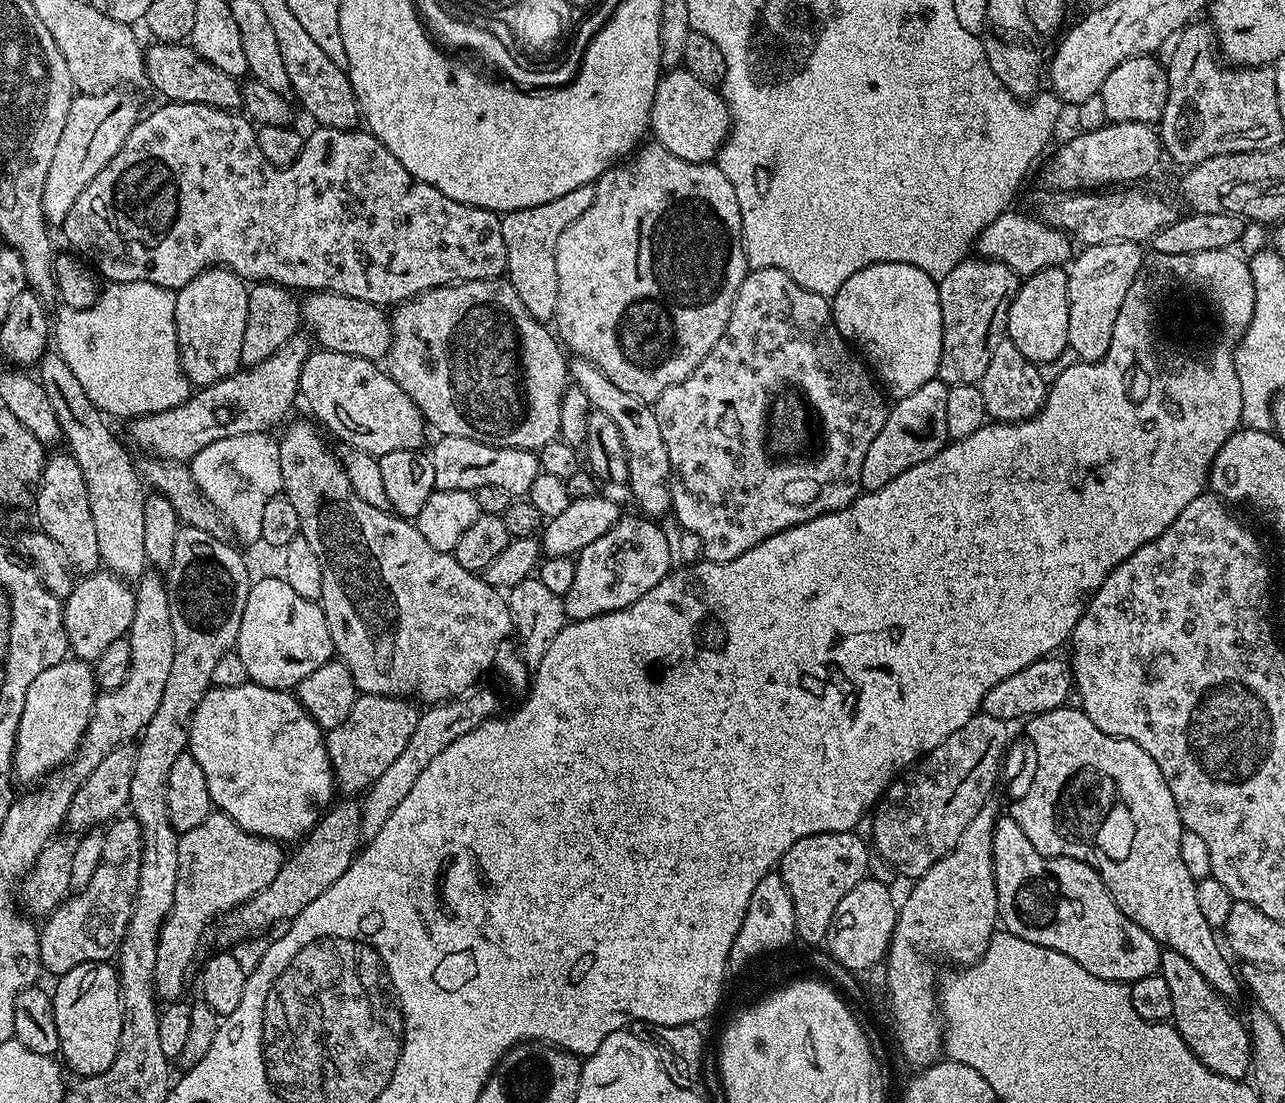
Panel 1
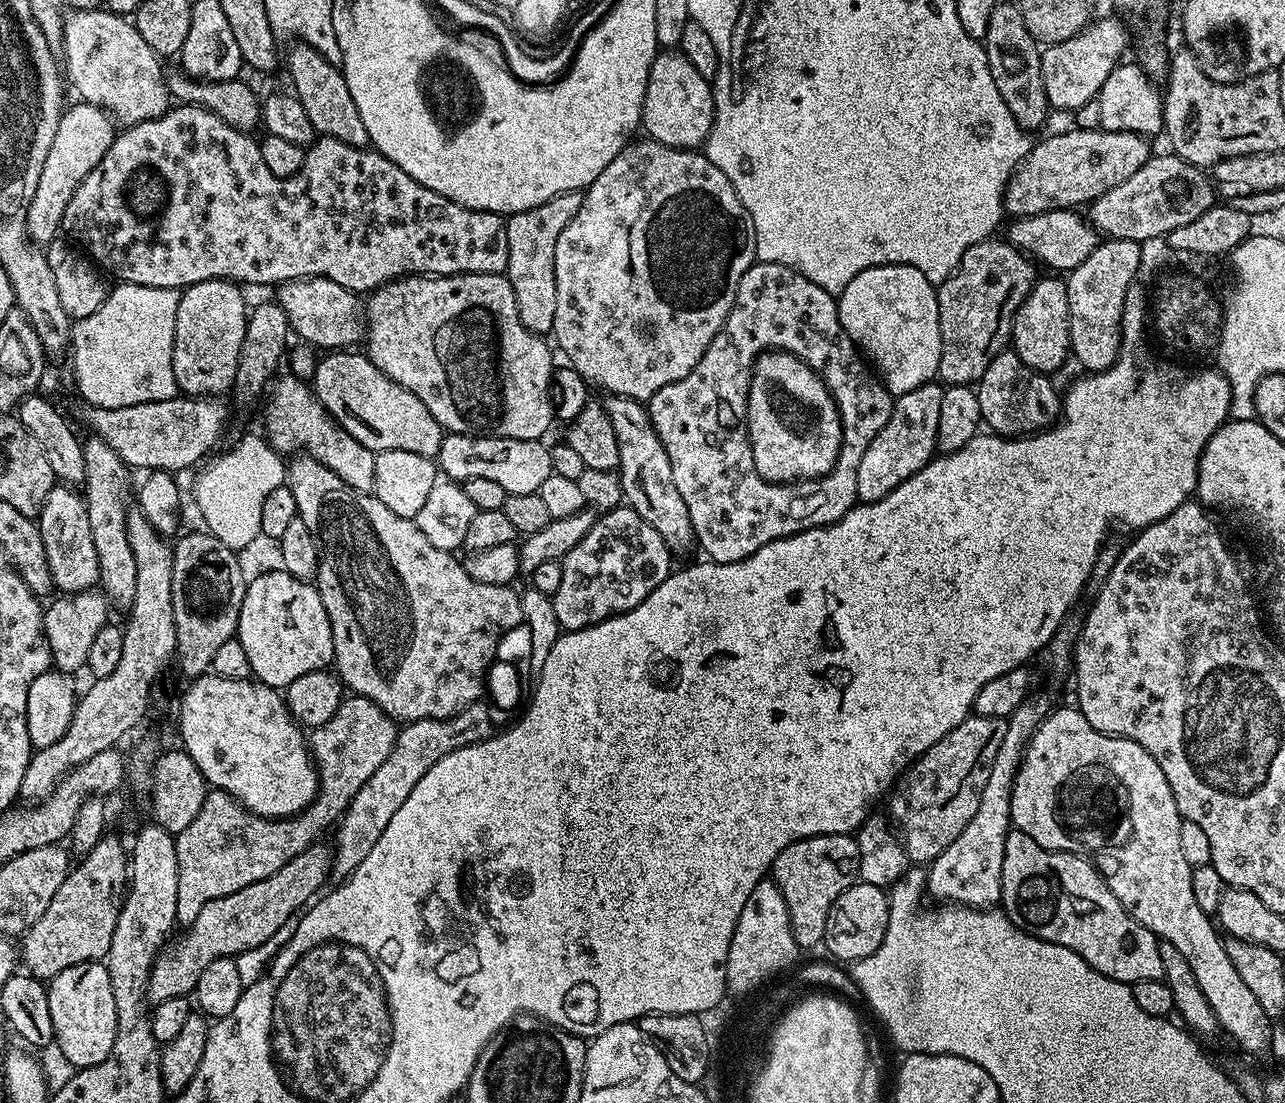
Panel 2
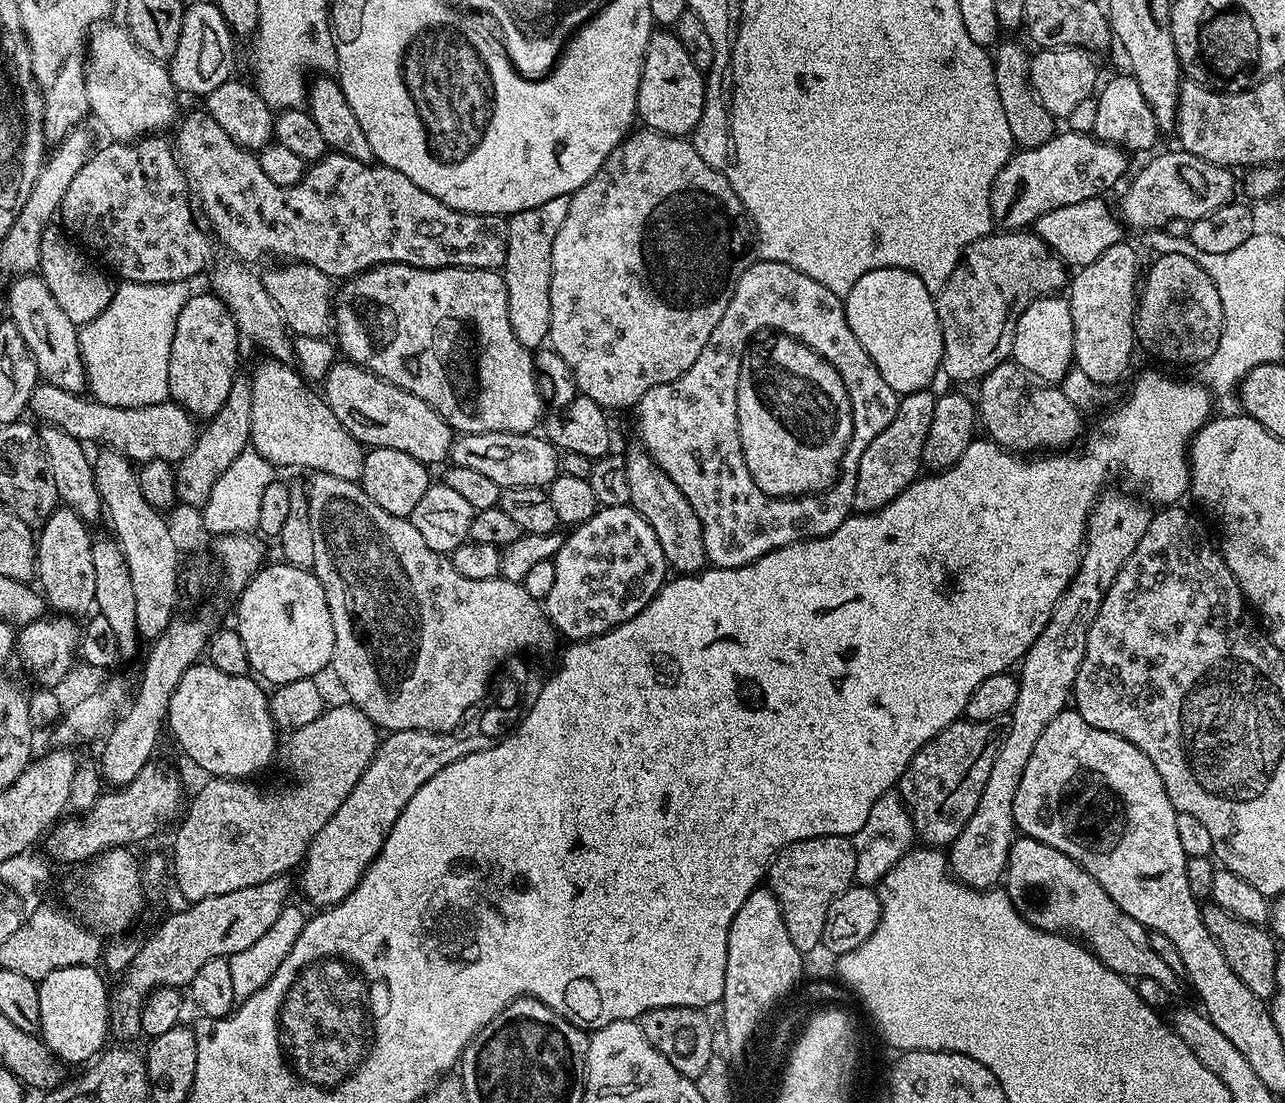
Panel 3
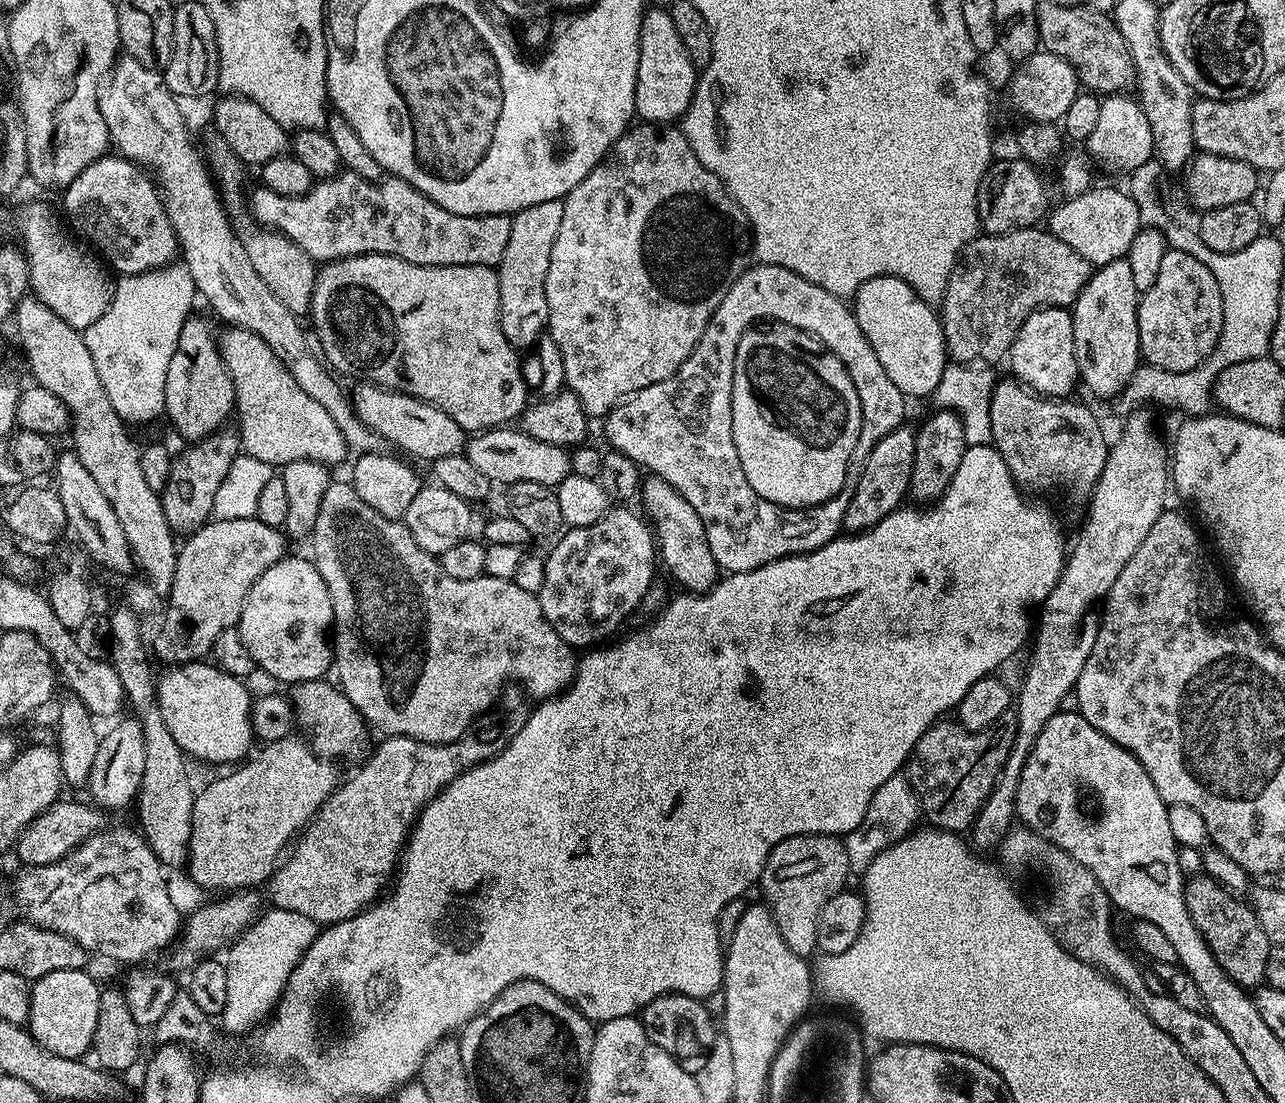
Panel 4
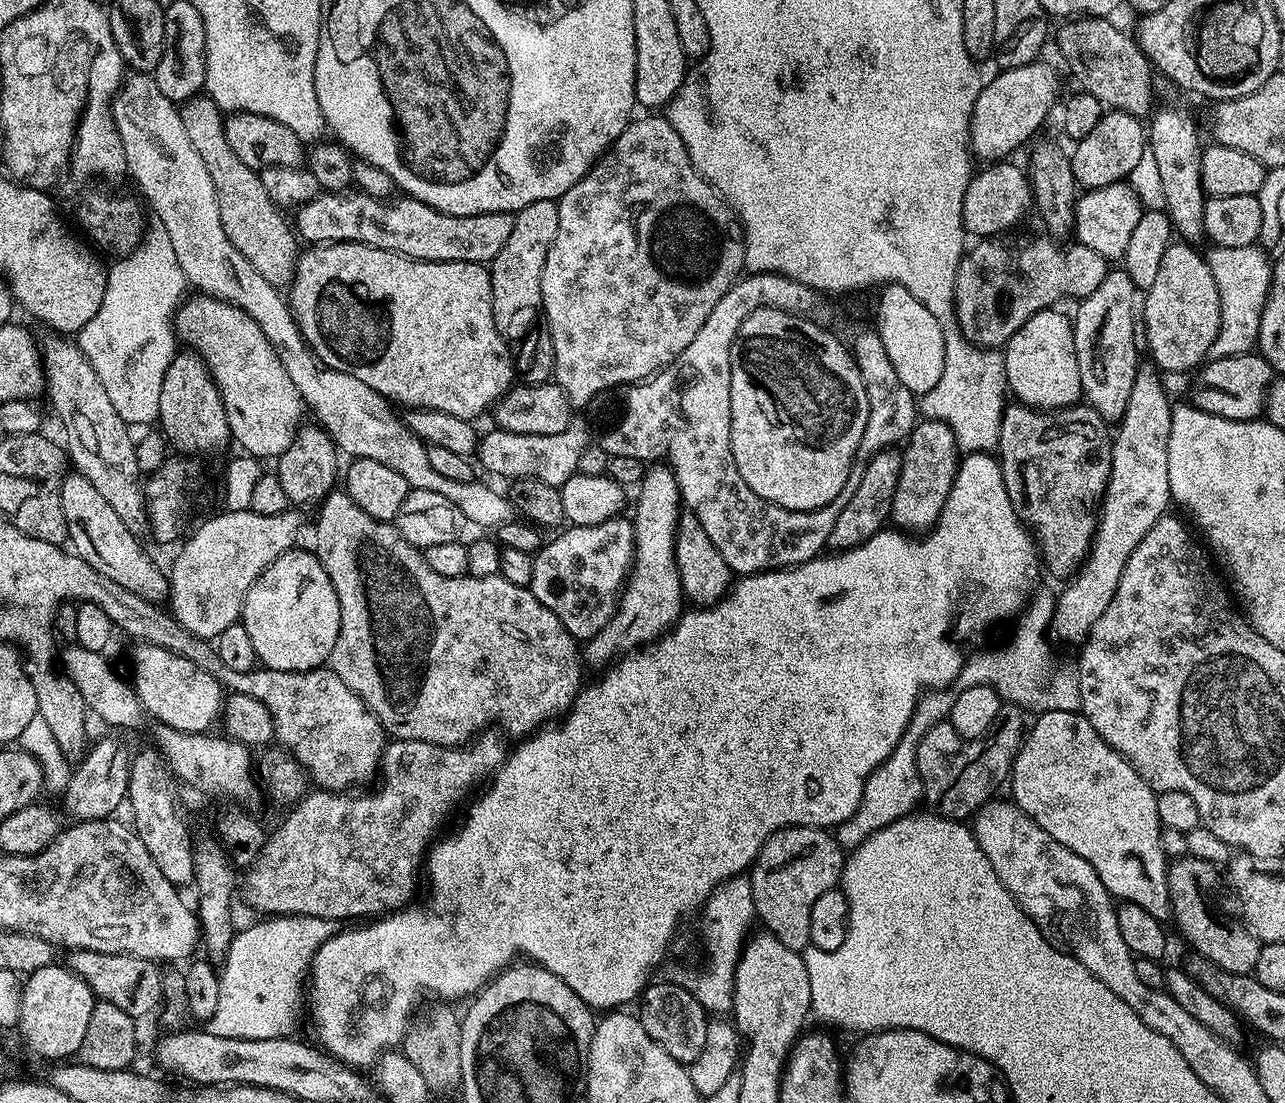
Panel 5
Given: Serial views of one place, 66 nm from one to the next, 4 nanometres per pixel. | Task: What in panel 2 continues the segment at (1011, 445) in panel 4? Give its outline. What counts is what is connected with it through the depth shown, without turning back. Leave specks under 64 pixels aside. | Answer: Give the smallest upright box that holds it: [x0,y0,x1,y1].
[975,351,1062,438]

